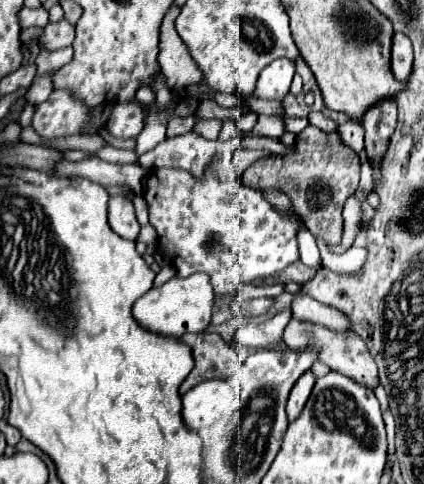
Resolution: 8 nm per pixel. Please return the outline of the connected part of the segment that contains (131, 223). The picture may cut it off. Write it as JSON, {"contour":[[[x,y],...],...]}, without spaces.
{"contour":[[[125,196],[109,198],[109,224],[121,238],[127,238],[127,240],[137,238],[141,226],[135,218],[135,208],[129,198]]]}

